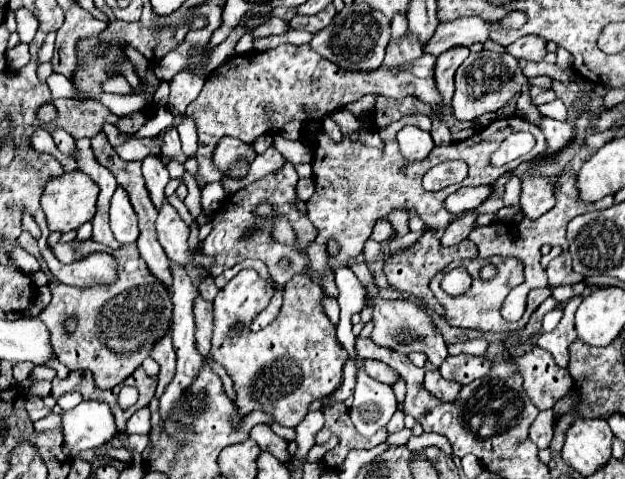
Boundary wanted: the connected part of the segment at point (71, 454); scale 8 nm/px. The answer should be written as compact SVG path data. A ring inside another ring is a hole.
M81 402L79 406L71 410L63 410L58 404L52 408L52 412L55 414L61 414L63 418L63 452L67 458L75 458L79 452L83 450L91 450L91 448L97 448L105 442L109 442L113 436L115 436L115 420L113 420L113 414L109 410L107 404L103 402Z

